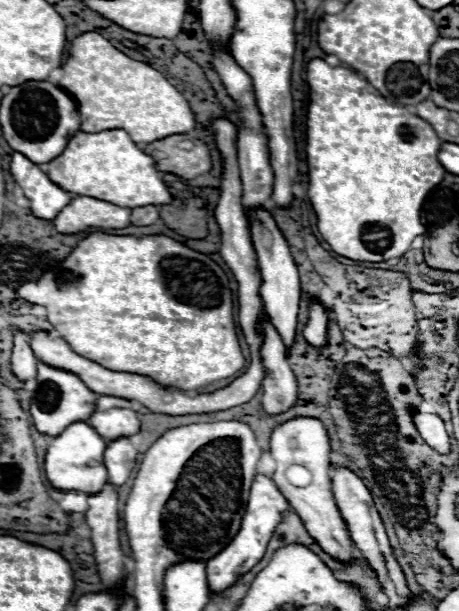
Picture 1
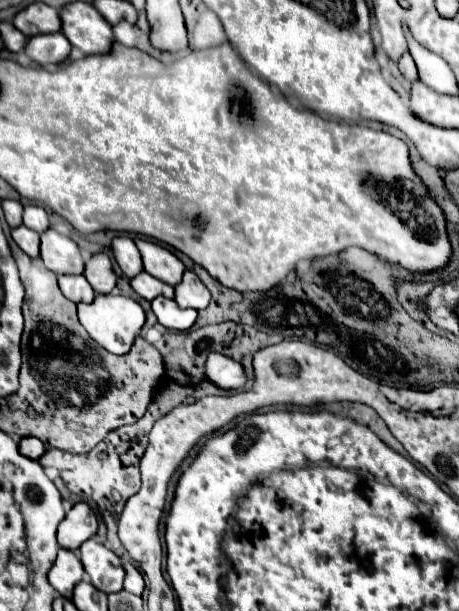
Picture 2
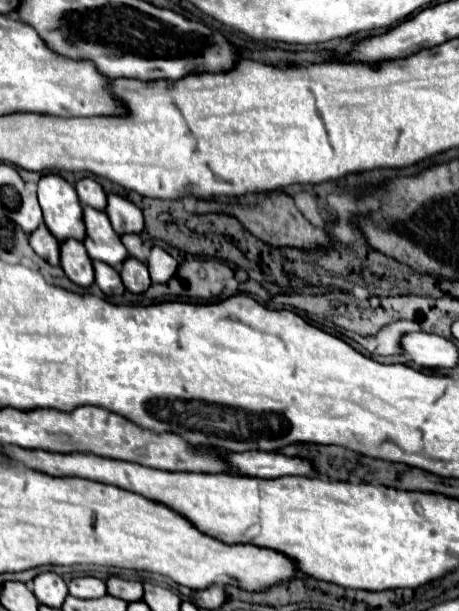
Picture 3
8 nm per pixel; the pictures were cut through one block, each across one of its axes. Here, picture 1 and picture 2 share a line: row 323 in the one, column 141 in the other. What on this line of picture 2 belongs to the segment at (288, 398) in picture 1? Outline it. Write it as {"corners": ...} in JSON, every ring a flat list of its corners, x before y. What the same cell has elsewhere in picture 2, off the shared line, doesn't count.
{"corners":[[116,236,116,238,112,240,112,252,114,252,114,260,118,262,120,270,122,270,128,278,134,278,136,274,142,272,140,252,138,252,134,240,130,240,128,236]]}

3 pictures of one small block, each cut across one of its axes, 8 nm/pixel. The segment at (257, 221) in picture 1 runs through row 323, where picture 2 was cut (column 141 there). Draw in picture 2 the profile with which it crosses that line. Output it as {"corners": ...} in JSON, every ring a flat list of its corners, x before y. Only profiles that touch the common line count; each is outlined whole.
{"corners":[[140,272,138,276,134,276,134,278,130,280,130,286,132,286,132,290,134,290,136,294,140,294,140,296,146,298,146,300,154,300,154,298,160,296,160,294,166,296,166,298,172,298,172,296,174,296,174,290,172,290,168,284,156,280,156,278,150,276,148,272]]}

